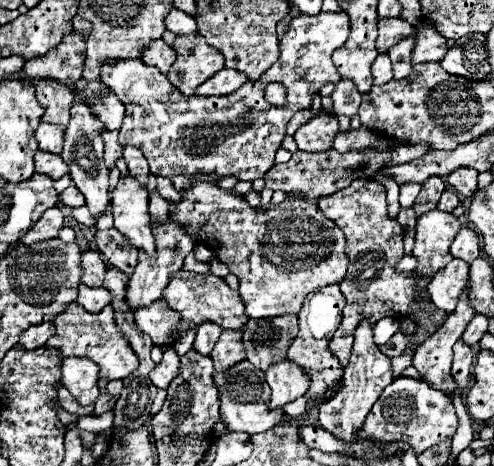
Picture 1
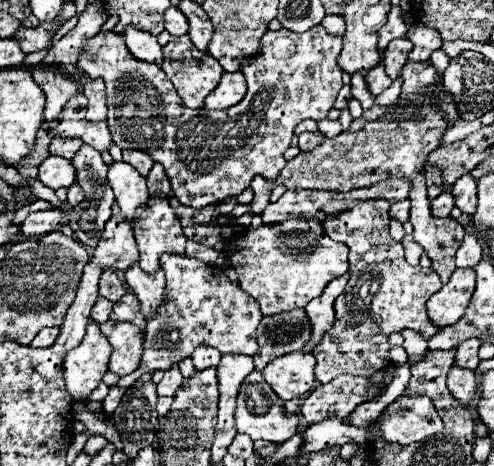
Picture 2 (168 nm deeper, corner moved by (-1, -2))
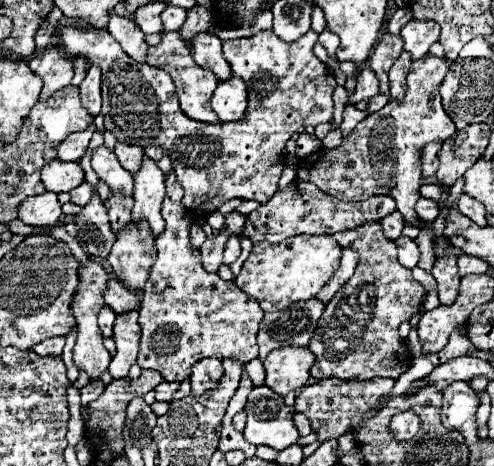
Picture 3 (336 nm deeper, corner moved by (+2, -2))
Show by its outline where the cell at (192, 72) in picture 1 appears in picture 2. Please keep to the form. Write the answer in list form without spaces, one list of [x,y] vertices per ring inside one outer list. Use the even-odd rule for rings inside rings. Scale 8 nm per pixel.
[[[189,36],[171,38],[169,44],[163,46],[163,56],[165,56],[163,72],[173,82],[183,104],[189,108],[203,108],[203,98],[219,84],[219,78],[223,74],[223,68],[219,66],[219,62],[211,54],[197,50]]]

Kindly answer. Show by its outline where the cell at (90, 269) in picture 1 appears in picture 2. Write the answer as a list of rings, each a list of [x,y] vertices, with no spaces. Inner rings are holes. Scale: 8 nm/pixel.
[[[105,268],[101,272],[101,278],[99,278],[99,296],[107,298],[111,302],[117,302],[123,294],[125,294],[125,286],[119,280],[119,276],[115,274],[115,270]]]

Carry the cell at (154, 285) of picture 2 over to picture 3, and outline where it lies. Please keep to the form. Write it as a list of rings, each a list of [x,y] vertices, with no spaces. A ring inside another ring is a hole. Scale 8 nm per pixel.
[[[146,220],[124,226],[116,234],[112,254],[108,256],[108,264],[112,266],[116,278],[132,290],[142,290],[154,260],[154,234]]]

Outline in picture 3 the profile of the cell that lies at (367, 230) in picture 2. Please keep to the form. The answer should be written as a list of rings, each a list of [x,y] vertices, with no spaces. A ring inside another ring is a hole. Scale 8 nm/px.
[[[378,222],[358,226],[356,230],[344,230],[334,234],[334,238],[340,246],[356,250],[360,254],[360,264],[346,286],[328,302],[318,322],[316,334],[308,346],[316,356],[310,374],[316,380],[372,380],[376,376],[398,380],[400,374],[412,366],[412,356],[400,358],[404,340],[398,336],[398,328],[404,320],[422,312],[424,286],[418,284],[412,278],[412,272],[398,262],[396,244],[384,238]]]

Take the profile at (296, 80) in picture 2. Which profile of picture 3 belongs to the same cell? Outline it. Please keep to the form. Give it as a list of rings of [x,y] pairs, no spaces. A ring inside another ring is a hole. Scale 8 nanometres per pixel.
[[[64,26],[58,30],[58,42],[68,52],[68,56],[84,56],[90,64],[98,64],[102,70],[102,114],[104,114],[104,128],[112,132],[118,142],[128,142],[136,146],[162,146],[174,166],[176,178],[184,188],[184,206],[200,216],[216,212],[226,200],[240,198],[240,200],[256,200],[260,204],[268,202],[278,188],[278,178],[284,170],[284,144],[290,136],[302,126],[318,126],[322,122],[332,122],[332,92],[336,88],[334,76],[324,62],[320,62],[312,46],[318,40],[318,34],[310,30],[304,38],[294,44],[280,42],[272,30],[262,30],[250,38],[228,40],[222,42],[222,52],[226,62],[234,72],[240,72],[240,78],[248,86],[250,102],[246,110],[246,118],[240,122],[222,122],[220,126],[208,126],[206,122],[192,122],[178,104],[176,90],[172,86],[172,78],[160,70],[152,68],[144,62],[132,60],[120,44],[106,32],[106,30],[78,30],[74,26]]]

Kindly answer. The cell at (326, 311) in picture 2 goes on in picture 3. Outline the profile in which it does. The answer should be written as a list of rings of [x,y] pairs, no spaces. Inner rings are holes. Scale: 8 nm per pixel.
[[[342,248],[342,258],[340,258],[340,266],[338,270],[332,274],[332,278],[328,280],[328,284],[318,292],[316,298],[320,298],[320,302],[328,304],[330,298],[352,278],[356,266],[358,266],[358,252],[350,250],[350,248]]]

